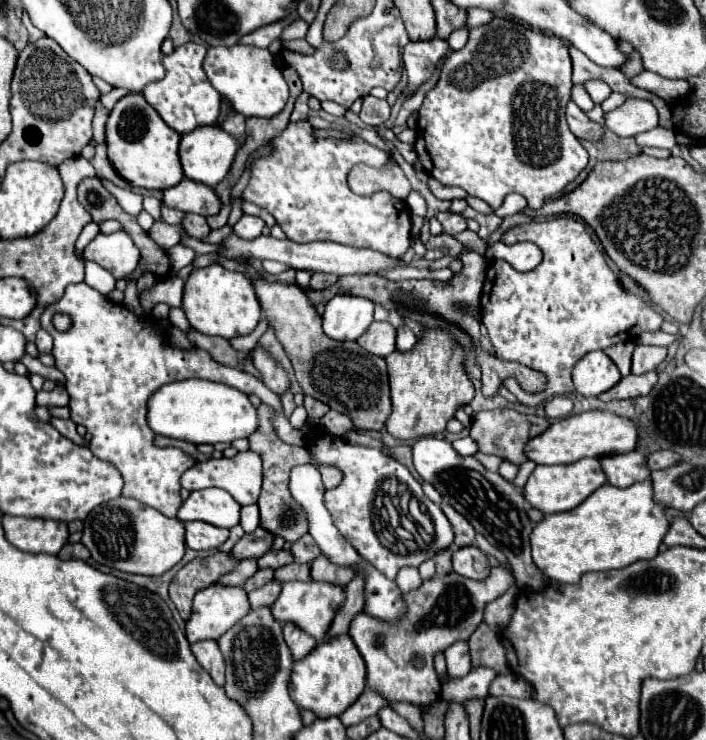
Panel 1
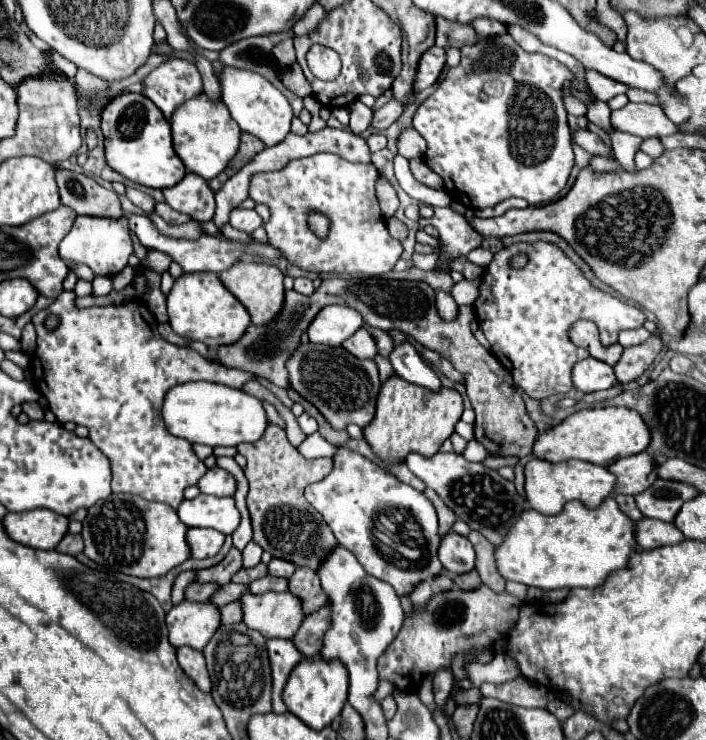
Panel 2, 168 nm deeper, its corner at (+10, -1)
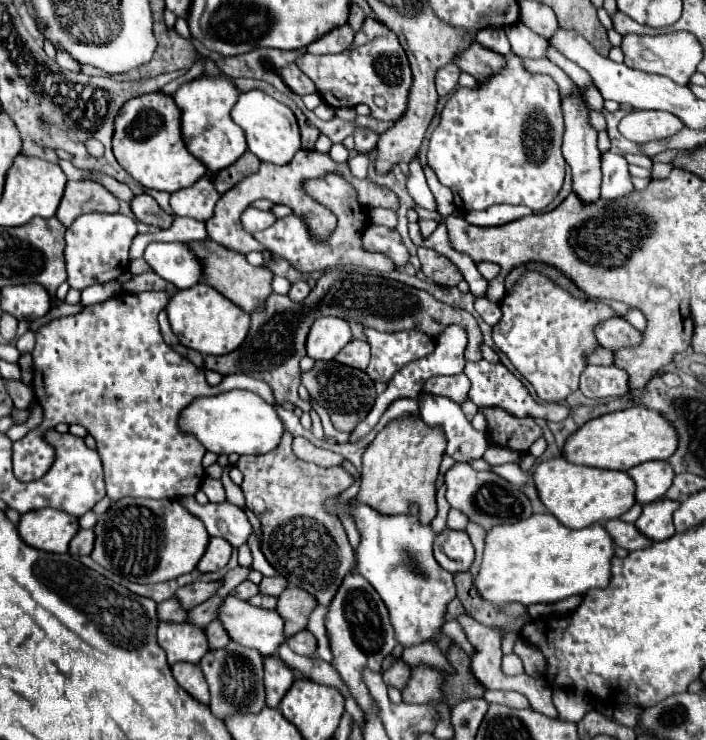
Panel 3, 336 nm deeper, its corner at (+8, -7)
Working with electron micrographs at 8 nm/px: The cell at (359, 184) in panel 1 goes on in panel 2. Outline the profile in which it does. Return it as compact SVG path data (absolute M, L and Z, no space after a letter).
M380 173L378 181L376 181L376 195L378 195L378 202L382 210L382 217L392 217L400 205L396 189L392 187L392 183Z

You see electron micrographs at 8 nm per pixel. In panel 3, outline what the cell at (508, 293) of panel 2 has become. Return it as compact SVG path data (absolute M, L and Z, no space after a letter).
M528 271L506 295L504 301L500 301L502 307L502 319L494 325L492 337L500 351L508 355L512 365L534 385L536 393L544 401L562 401L568 397L568 393L578 389L578 379L586 367L586 361L582 355L594 351L598 347L598 341L592 333L594 325L614 317L614 311L606 305L602 305L596 299L576 299L558 285L554 285L546 275L540 275L536 271Z

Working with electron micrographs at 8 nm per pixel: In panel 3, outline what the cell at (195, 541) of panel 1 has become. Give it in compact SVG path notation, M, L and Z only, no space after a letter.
M214 537L214 539L210 539L210 545L198 563L198 571L202 571L202 573L218 571L230 561L230 555L232 555L232 545L228 545L226 539Z

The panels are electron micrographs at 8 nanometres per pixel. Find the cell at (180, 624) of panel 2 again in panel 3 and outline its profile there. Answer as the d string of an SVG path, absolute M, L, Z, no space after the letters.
M160 623L156 641L166 651L168 665L178 661L196 665L208 653L204 631L190 623Z

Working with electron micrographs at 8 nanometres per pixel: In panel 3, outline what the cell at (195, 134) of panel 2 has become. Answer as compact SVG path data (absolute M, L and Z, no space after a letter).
M204 73L188 83L182 83L174 93L174 101L182 111L182 133L188 151L196 159L200 159L212 173L230 167L248 149L244 129L238 127L230 117L230 109L236 105L238 95L240 91L236 89L234 81L224 73L220 75Z

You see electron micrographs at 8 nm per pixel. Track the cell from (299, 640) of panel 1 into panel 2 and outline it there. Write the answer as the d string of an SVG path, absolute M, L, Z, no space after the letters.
M268 639L266 647L268 647L268 653L270 653L272 679L274 679L272 707L274 707L274 713L286 713L288 709L286 709L280 695L282 695L282 689L286 685L290 671L294 669L296 663L302 661L304 655L300 655L300 651L296 651L296 645L290 643L290 639Z

